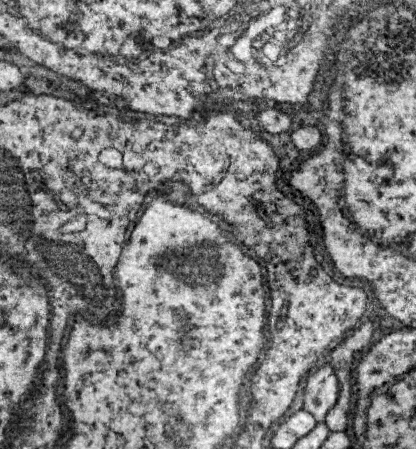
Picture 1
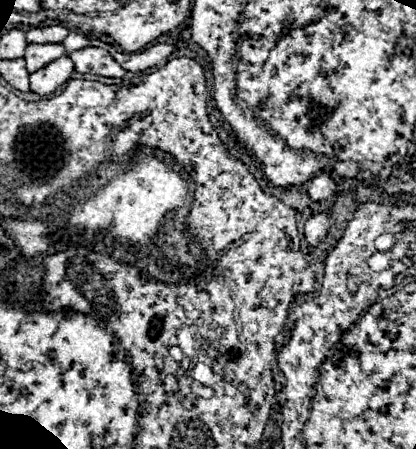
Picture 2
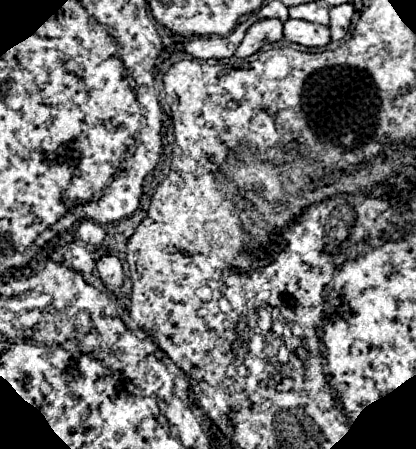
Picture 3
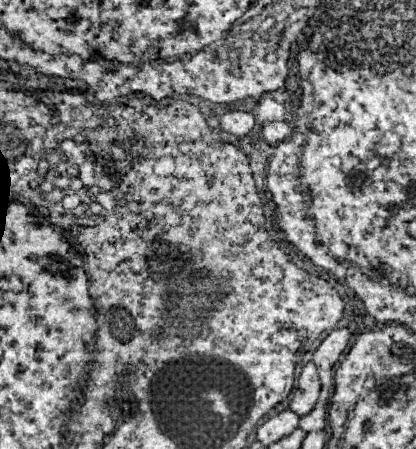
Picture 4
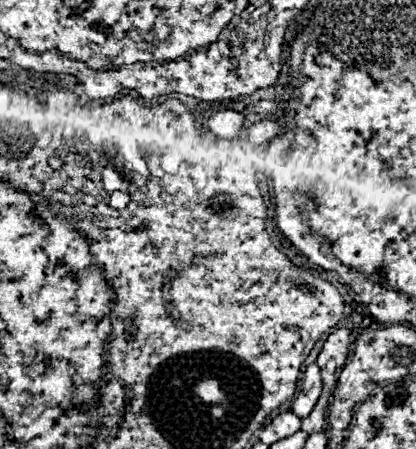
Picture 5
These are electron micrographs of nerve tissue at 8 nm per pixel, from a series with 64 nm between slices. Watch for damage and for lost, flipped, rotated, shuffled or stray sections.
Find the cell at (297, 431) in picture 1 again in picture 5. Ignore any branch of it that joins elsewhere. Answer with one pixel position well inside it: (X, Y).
(285, 424)

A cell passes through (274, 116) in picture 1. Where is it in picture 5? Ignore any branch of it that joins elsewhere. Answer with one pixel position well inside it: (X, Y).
(226, 123)

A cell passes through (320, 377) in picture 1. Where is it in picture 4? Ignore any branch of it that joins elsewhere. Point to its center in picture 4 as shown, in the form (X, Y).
(308, 392)

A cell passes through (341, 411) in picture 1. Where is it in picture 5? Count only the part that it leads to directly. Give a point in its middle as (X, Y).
(316, 423)

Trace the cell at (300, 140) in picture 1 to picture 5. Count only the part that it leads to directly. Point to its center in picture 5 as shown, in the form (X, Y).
(262, 133)

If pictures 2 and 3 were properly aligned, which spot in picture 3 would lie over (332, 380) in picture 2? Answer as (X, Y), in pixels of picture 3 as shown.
(143, 413)

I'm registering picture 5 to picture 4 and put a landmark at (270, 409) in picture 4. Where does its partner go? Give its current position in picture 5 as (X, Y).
(276, 410)

